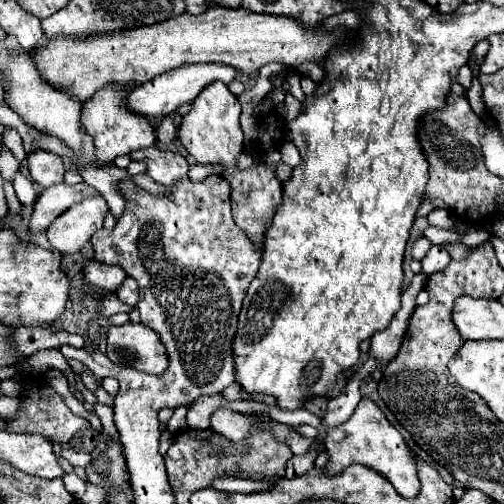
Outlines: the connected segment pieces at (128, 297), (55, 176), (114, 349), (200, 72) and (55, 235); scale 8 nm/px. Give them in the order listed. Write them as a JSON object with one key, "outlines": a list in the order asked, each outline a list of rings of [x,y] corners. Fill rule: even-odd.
{"outlines":[[[[127,277],[127,279],[123,281],[123,285],[119,287],[119,291],[117,291],[117,297],[119,297],[123,303],[127,303],[129,307],[135,307],[137,301],[139,301],[139,287],[137,287],[137,281],[131,279],[131,277]]],[[[33,151],[29,157],[27,157],[27,163],[29,163],[29,173],[31,173],[31,179],[47,189],[51,185],[57,185],[57,183],[63,183],[63,173],[65,173],[65,167],[63,167],[63,159],[57,157],[55,153],[51,151]]],[[[131,323],[119,327],[109,327],[105,355],[123,367],[137,369],[149,375],[163,375],[169,367],[169,357],[165,355],[165,345],[161,343],[157,331],[145,327],[143,323]]],[[[205,63],[205,65],[197,65],[197,67],[177,67],[177,71],[169,71],[169,75],[159,75],[157,79],[151,79],[149,83],[135,87],[129,95],[127,95],[127,109],[143,115],[147,119],[163,119],[167,115],[171,115],[179,105],[183,103],[191,103],[199,91],[213,83],[213,81],[223,81],[223,83],[231,83],[235,79],[237,71],[233,71],[233,67],[225,67],[225,65],[217,65],[217,63]]],[[[103,197],[85,199],[83,203],[73,205],[47,227],[51,247],[63,255],[77,253],[91,239],[91,235],[103,227],[107,211],[109,207]]]]}

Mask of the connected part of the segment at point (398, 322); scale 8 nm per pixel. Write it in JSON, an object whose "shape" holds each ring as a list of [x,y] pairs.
{"shape":[[[417,273],[417,275],[413,277],[413,283],[411,283],[411,285],[403,291],[403,295],[401,295],[401,307],[399,307],[399,311],[395,313],[393,321],[389,323],[389,327],[371,337],[371,357],[379,359],[381,363],[389,363],[389,361],[397,355],[397,351],[399,351],[399,347],[401,347],[401,339],[405,337],[405,331],[407,331],[411,313],[413,313],[415,307],[417,307],[415,297],[417,297],[417,293],[423,289],[425,279],[427,279],[427,277],[425,277],[423,273]]]}

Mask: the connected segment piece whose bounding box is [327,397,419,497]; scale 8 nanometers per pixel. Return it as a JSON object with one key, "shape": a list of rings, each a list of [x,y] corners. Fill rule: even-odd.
{"shape":[[[363,397],[355,413],[343,425],[339,425],[327,435],[327,451],[331,455],[327,461],[329,473],[339,473],[349,465],[359,463],[385,475],[391,481],[391,485],[397,489],[397,493],[405,497],[415,497],[419,491],[417,469],[413,459],[409,457],[409,449],[403,441],[403,435],[387,421],[387,417],[369,397]]]}

